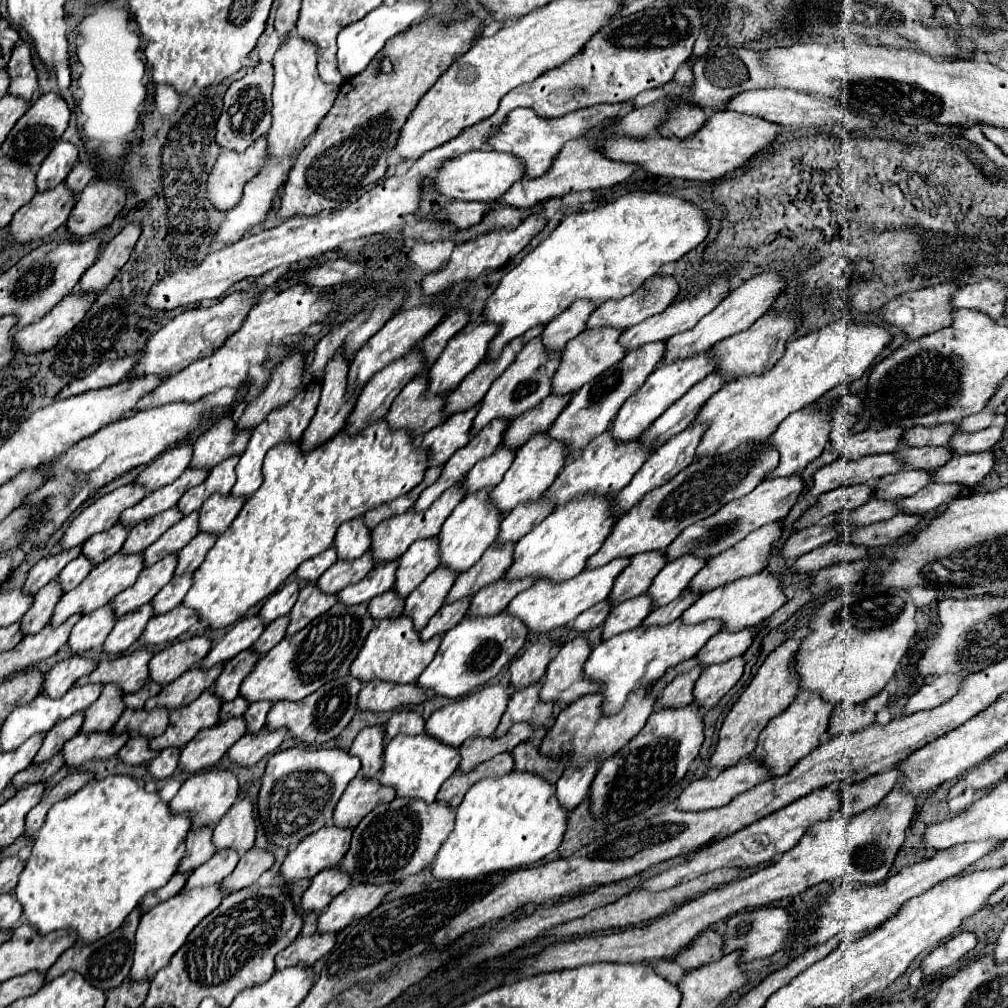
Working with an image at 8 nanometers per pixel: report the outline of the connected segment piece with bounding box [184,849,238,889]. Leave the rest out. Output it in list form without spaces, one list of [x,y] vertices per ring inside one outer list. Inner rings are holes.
[[[220,849],[220,853],[214,853],[212,859],[208,859],[204,865],[200,865],[198,869],[192,871],[184,889],[220,883],[224,877],[228,877],[234,871],[236,863],[238,863],[236,849]]]

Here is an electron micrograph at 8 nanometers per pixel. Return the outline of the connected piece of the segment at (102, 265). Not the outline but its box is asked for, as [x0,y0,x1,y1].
[76,223,142,293]

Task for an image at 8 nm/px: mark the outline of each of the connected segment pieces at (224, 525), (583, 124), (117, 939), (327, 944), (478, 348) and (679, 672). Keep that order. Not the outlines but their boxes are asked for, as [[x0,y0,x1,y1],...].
[[200,493,244,535],[488,103,626,177],[46,907,142,991],[276,933,336,969],[428,321,496,393],[656,657,702,707]]

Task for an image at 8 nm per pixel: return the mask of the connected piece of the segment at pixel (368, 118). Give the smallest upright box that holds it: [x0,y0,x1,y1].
[278,17,480,219]

